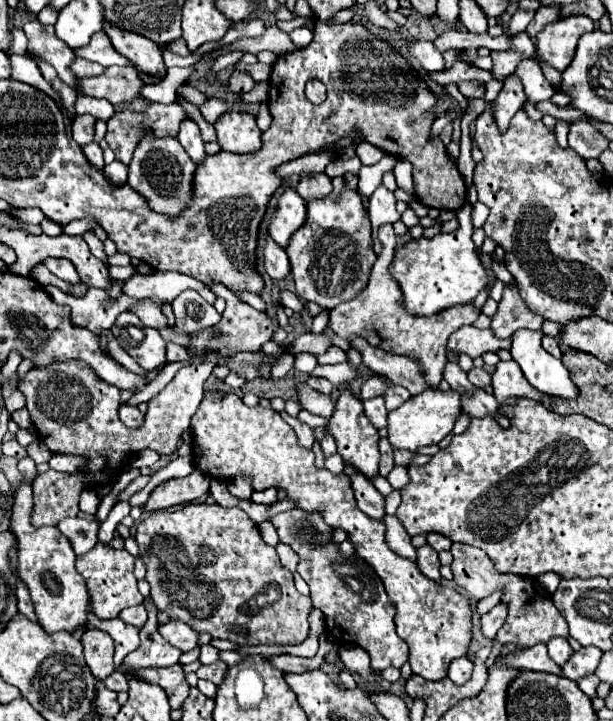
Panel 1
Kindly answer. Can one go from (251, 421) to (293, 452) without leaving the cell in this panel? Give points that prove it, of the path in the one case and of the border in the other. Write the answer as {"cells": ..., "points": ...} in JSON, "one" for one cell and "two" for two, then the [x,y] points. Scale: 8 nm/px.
{"cells":"one","points":[[263,450]]}

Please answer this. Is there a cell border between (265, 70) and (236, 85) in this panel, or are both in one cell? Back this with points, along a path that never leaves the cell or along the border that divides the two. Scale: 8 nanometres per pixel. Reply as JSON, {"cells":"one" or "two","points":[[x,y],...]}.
{"cells":"two","points":[[236,70],[250,72],[253,81],[255,81],[255,84]]}

